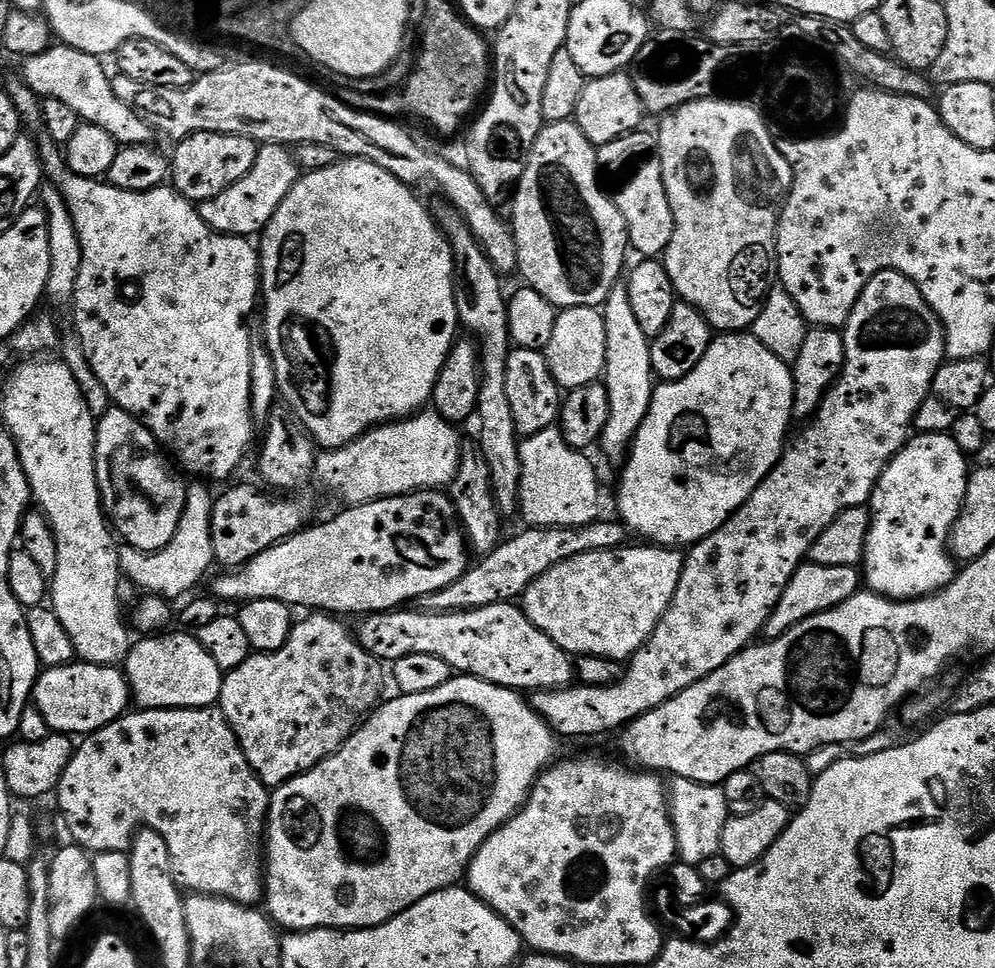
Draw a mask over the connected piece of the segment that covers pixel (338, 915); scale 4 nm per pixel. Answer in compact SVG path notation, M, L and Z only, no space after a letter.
M463 674L453 675L451 680L438 686L438 690L426 690L426 694L397 695L397 700L390 701L388 705L385 703L379 710L373 711L333 756L275 789L268 801L266 825L264 895L266 905L268 904L267 915L281 929L284 927L284 930L293 932L308 932L312 928L377 928L380 924L386 924L390 918L402 914L422 898L443 888L459 885L465 879L468 863L474 858L482 842L486 842L486 838L490 838L494 830L501 828L515 812L523 808L529 792L536 785L536 779L558 756L556 733L532 709L531 703L520 696L523 695L517 689L503 688Z

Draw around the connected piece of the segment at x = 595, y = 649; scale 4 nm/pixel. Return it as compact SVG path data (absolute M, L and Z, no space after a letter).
M621 546L605 552L578 554L566 562L558 562L554 570L546 570L524 591L522 607L538 630L545 632L550 639L566 653L581 656L601 656L607 660L627 662L637 650L647 644L658 622L672 605L674 590L682 578L685 553L680 550L659 546L628 548Z

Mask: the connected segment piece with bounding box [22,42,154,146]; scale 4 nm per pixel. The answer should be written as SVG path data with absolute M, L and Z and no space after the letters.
M53 43L42 54L27 57L23 61L22 83L41 98L58 98L58 102L70 106L80 121L102 126L106 134L116 139L117 145L148 144L154 133L124 102L119 101L112 90L109 73L104 73L101 57L91 56L82 50L74 50L69 44Z

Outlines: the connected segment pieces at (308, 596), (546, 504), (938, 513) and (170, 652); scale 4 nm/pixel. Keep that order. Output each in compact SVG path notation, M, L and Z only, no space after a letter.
M443 491L408 492L405 496L391 496L381 500L371 500L369 504L354 504L345 507L343 510L345 512L338 513L333 520L328 520L325 524L314 525L315 523L313 523L311 526L305 526L293 536L287 536L282 542L270 546L262 554L258 554L253 560L249 561L248 564L243 564L238 569L228 570L220 574L224 576L218 577L213 582L212 589L210 589L211 595L220 602L225 602L224 600L240 600L239 602L277 600L283 604L295 606L297 609L300 607L308 608L304 610L319 610L324 614L340 614L336 612L360 612L359 614L391 612L407 605L404 604L407 600L416 602L426 594L434 594L438 590L450 586L450 582L462 578L462 574L468 571L470 567L470 559L468 560L470 549L467 540L464 539L464 530L460 527L460 520L456 516L456 511L452 505L451 495L445 494Z
M553 426L533 436L525 436L520 442L522 458L522 478L520 479L519 515L524 515L524 524L534 528L573 528L586 526L597 519L600 508L600 484L596 481L596 468L587 460L585 453L572 448L561 434L559 427Z
M926 432L916 434L909 439L904 448L896 455L884 468L884 473L878 478L876 489L872 491L870 501L870 523L868 525L868 537L864 547L864 559L862 561L862 580L866 585L867 591L875 592L877 596L885 596L888 600L918 600L922 596L930 596L933 592L938 592L944 588L951 580L956 578L958 564L950 555L950 533L952 525L960 516L960 511L966 498L968 489L968 478L970 475L969 461L964 452L958 450L958 442L948 432Z
M183 630L175 631L137 639L137 644L135 641L129 647L122 661L131 699L135 703L137 700L141 709L211 708L220 699L225 673L221 672L218 662L214 662L214 658L202 650L195 635Z

